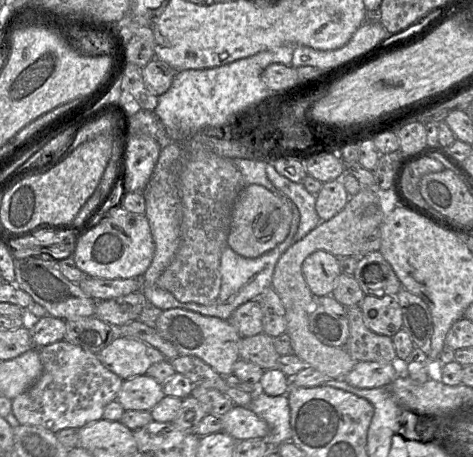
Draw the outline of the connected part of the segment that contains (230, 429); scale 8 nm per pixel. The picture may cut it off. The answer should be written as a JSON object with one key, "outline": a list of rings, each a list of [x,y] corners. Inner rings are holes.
{"outline":[[[234,406],[220,417],[222,431],[236,441],[263,439],[269,433],[267,423],[248,407]]]}

